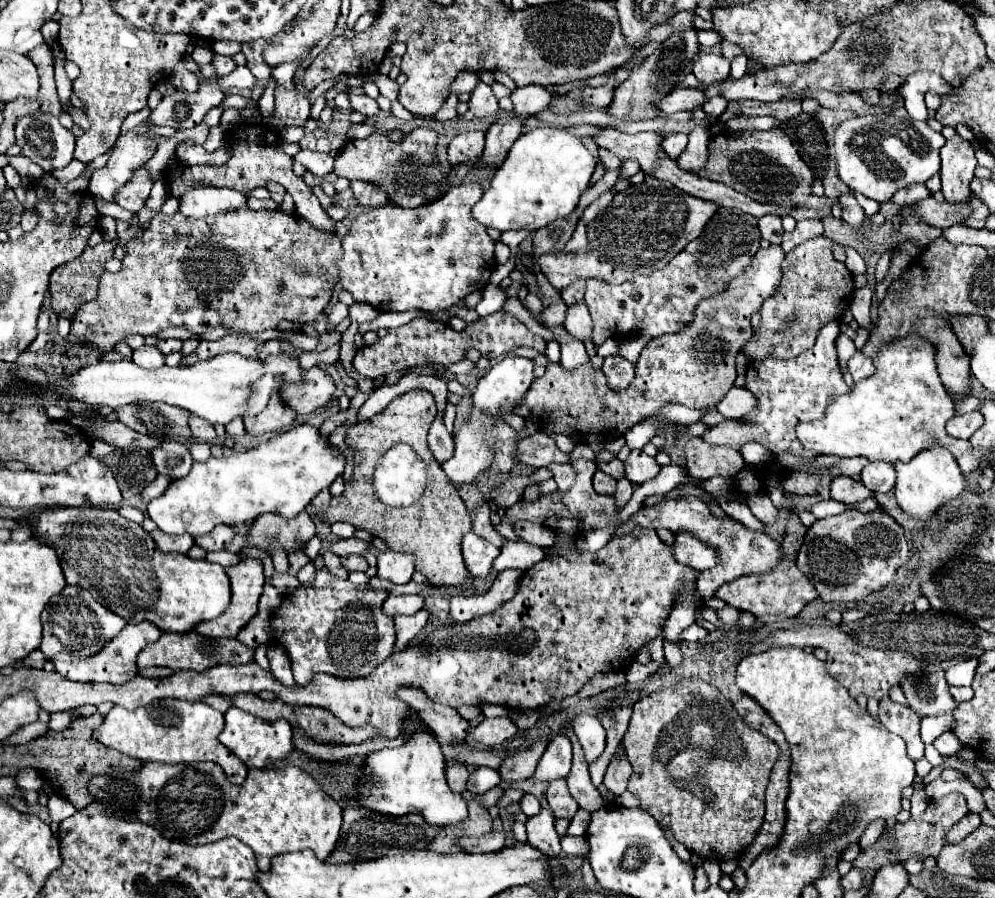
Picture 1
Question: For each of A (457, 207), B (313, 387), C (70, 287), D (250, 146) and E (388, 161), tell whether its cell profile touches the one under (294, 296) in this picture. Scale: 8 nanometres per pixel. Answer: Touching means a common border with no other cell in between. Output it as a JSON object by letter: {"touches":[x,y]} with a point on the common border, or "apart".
{"A":{"touches":[338,260]},"B":"apart","C":{"touches":[93,299]},"D":{"touches":[313,225]},"E":"apart"}

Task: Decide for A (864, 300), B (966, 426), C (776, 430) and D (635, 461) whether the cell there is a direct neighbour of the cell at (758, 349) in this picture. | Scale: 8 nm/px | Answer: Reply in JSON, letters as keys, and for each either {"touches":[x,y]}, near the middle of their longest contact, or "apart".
{"A":{"touches":[851,298]},"B":"apart","C":{"touches":[799,353]},"D":"apart"}

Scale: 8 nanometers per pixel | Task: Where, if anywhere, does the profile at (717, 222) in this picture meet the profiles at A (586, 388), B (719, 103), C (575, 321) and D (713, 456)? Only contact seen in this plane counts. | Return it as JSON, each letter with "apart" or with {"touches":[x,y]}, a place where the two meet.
{"A":{"touches":[708,297]},"B":"apart","C":{"touches":[591,319]},"D":"apart"}

